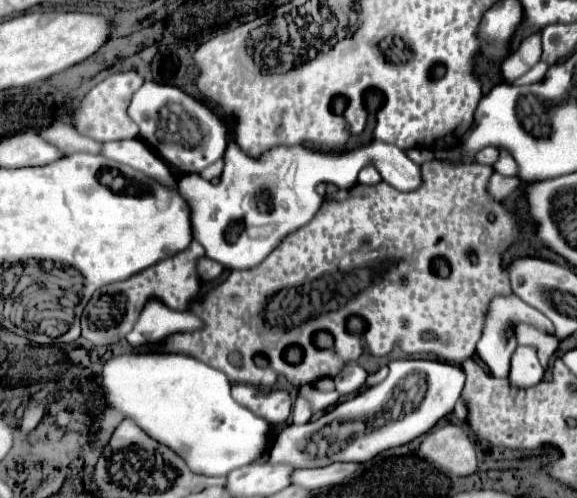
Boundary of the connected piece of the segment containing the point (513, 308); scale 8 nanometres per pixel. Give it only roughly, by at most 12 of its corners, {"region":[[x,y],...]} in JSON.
{"region":[[516,294],[490,300],[480,358],[506,378],[524,308]]}

